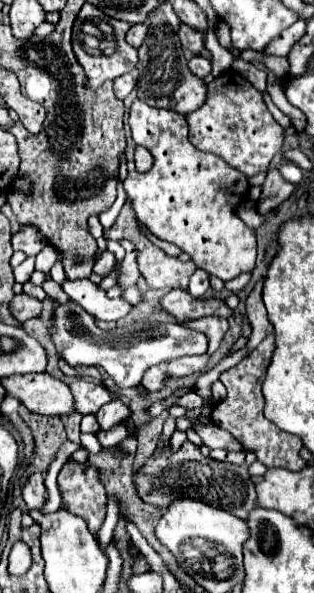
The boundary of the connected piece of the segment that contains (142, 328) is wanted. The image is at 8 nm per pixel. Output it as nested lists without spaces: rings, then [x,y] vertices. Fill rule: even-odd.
[[[77,303],[59,305],[55,309],[55,317],[57,317],[57,323],[55,327],[51,327],[51,337],[57,345],[59,355],[69,365],[79,365],[79,355],[95,355],[93,363],[101,365],[109,373],[109,377],[117,383],[117,387],[139,385],[143,371],[151,365],[159,365],[167,359],[207,353],[207,337],[203,333],[185,329],[177,321],[137,323],[133,327],[103,331],[95,325],[91,315],[83,311]]]

